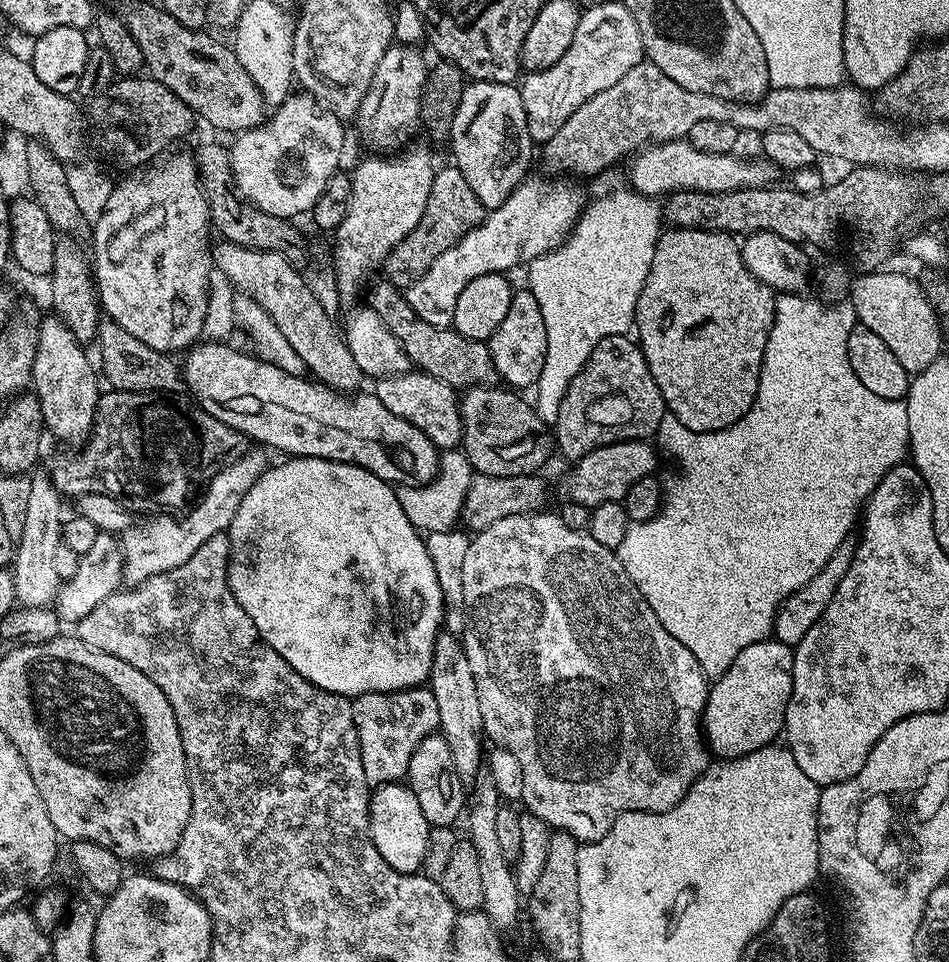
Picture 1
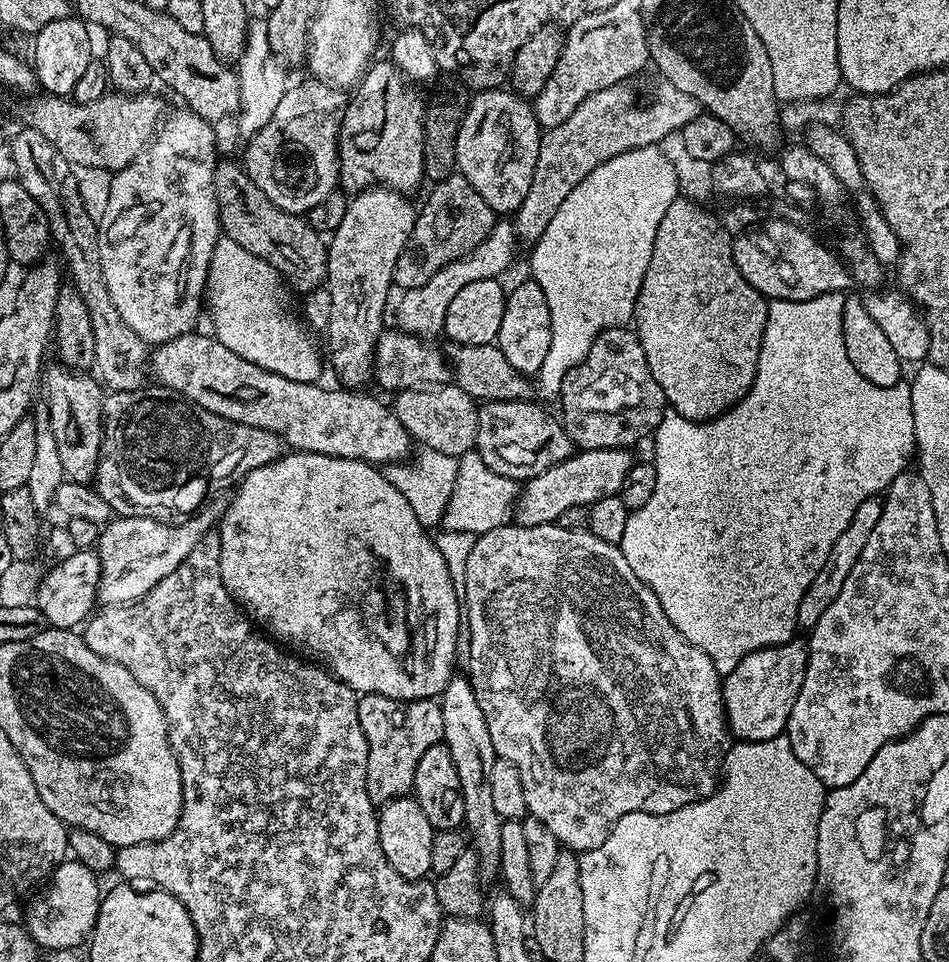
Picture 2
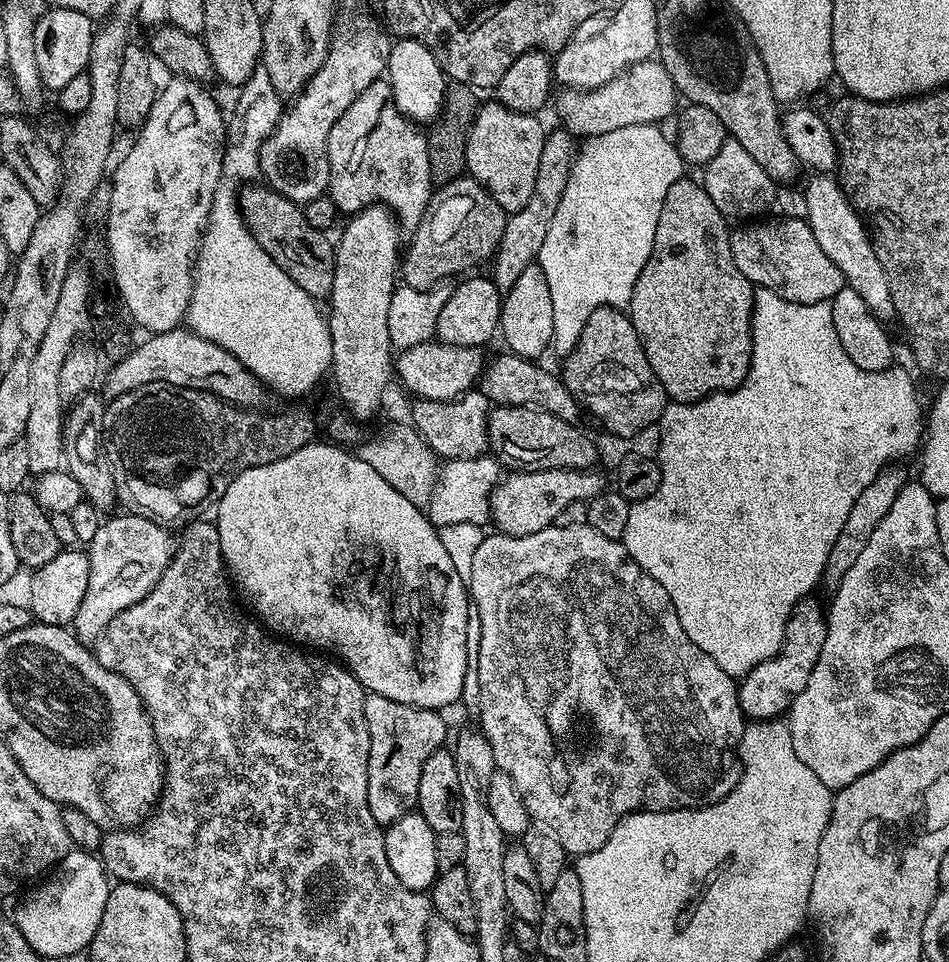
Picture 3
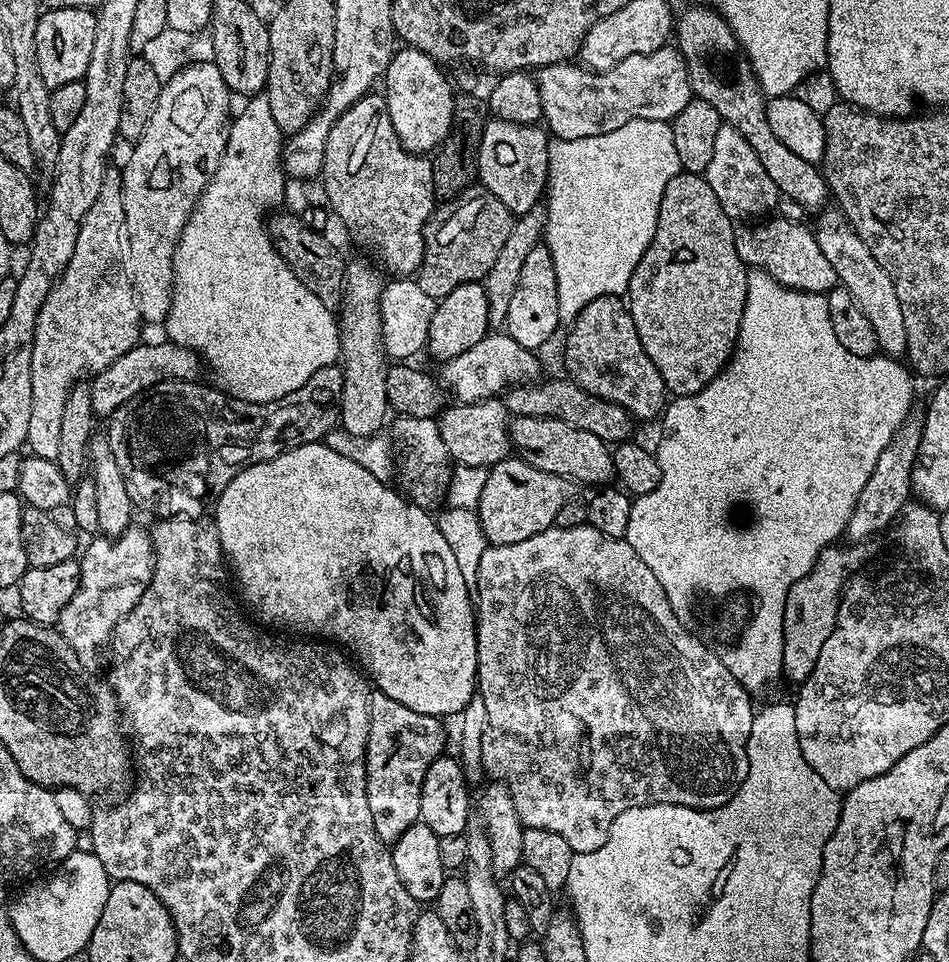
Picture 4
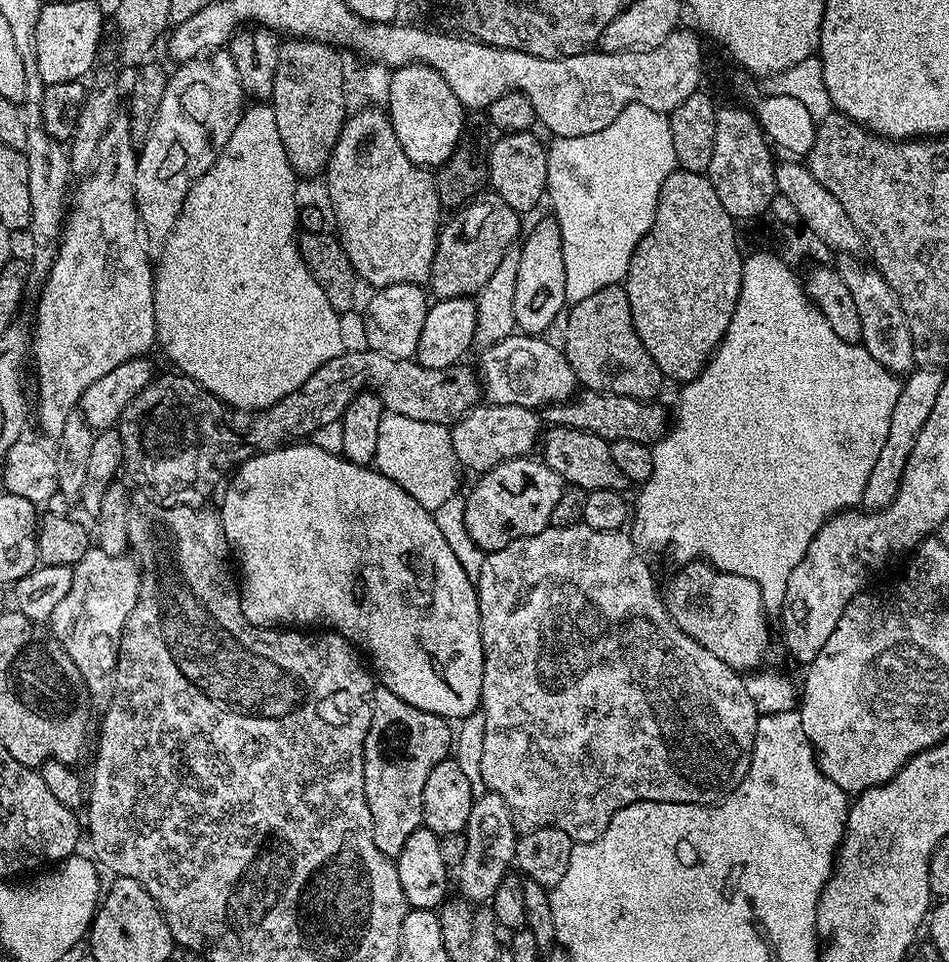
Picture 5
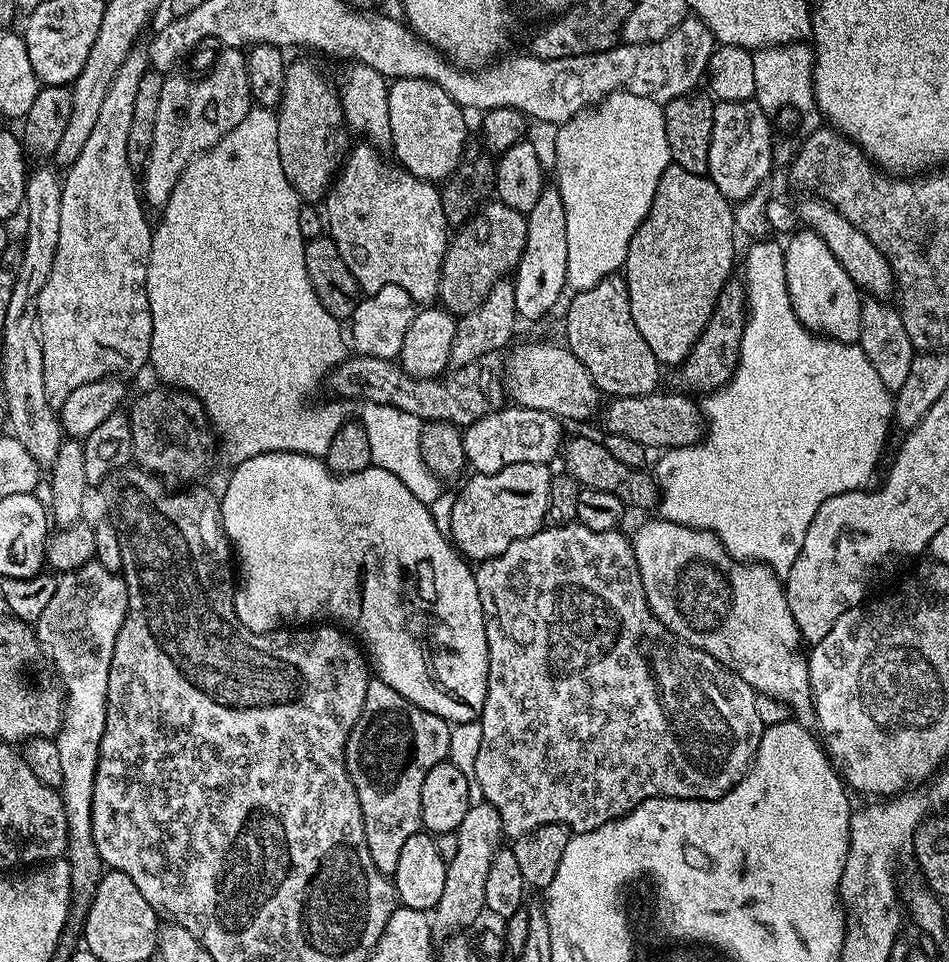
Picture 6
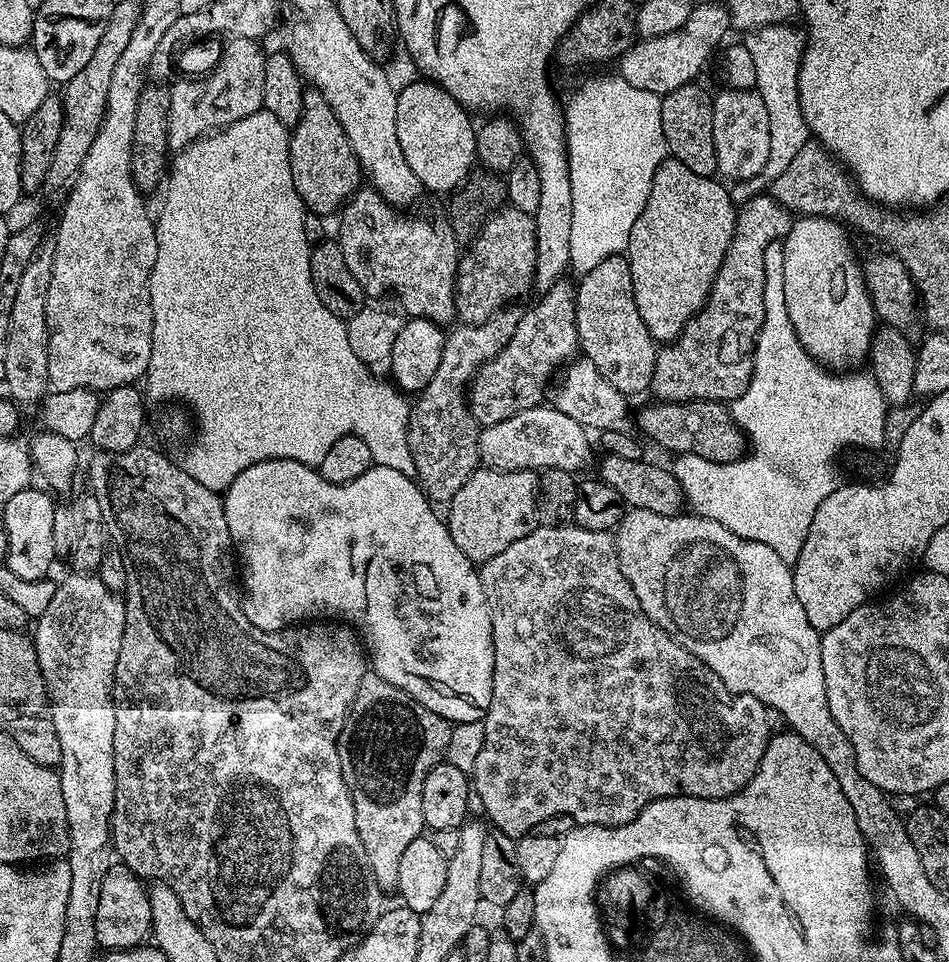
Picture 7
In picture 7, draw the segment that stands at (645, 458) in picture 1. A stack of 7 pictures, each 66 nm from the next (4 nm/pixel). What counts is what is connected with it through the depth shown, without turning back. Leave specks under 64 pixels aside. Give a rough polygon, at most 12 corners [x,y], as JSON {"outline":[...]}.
{"outline":[[477,467],[447,505],[473,562],[537,527],[537,473]]}

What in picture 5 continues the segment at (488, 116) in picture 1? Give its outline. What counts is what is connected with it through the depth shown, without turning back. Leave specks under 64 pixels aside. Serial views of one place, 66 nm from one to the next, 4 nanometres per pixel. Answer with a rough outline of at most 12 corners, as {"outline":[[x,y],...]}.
{"outline":[[531,131],[488,150],[499,203],[527,214],[546,196],[548,150]]}

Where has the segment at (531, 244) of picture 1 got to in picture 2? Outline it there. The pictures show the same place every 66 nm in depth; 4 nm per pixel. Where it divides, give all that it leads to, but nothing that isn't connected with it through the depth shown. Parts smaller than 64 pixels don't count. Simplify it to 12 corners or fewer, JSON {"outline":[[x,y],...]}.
{"outline":[[511,223],[450,262],[396,304],[395,327],[440,336],[450,302],[470,282],[512,264]]}

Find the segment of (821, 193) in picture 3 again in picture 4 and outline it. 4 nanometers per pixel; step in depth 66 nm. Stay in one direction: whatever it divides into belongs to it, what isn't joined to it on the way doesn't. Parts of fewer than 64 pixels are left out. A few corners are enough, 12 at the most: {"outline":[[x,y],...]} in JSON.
{"outline":[[823,211],[819,249],[874,330],[877,349],[908,351],[890,274],[843,212]]}

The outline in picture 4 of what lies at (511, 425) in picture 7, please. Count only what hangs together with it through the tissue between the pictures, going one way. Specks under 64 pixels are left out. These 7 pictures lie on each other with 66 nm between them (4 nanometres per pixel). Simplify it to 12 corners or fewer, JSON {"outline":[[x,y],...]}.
{"outline":[[499,399],[453,403],[438,417],[457,465],[489,469],[510,456]]}

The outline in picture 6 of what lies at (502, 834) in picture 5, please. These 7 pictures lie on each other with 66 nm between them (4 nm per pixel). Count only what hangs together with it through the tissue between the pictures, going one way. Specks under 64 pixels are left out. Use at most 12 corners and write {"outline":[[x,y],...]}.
{"outline":[[481,802],[456,828],[446,887],[430,916],[437,937],[485,915],[502,818]]}

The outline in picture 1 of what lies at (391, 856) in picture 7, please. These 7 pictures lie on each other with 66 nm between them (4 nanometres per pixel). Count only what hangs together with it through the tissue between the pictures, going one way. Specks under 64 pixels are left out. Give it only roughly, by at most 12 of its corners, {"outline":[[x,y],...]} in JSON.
{"outline":[[428,686],[352,700],[372,786],[403,781],[440,727]]}

